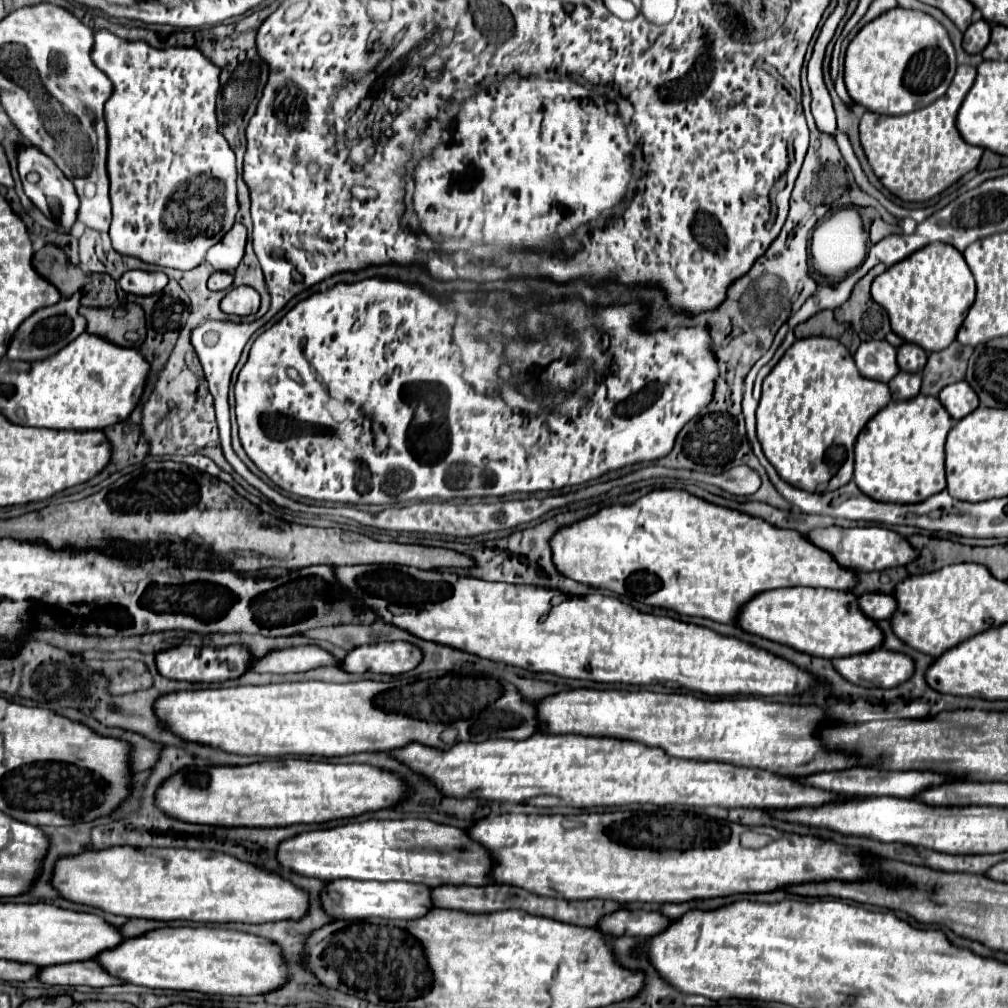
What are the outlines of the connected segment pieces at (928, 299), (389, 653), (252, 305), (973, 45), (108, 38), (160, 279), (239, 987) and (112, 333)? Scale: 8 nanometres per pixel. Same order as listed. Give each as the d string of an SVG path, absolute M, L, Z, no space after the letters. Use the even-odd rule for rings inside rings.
M931 243L881 273L871 285L871 295L887 311L895 335L903 341L915 341L915 345L933 353L943 351L955 341L975 301L975 279L955 247Z
M385 641L375 645L361 645L349 651L339 665L345 673L387 673L399 675L415 669L421 661L421 651L405 641Z
M235 287L221 301L223 313L251 315L259 311L259 293L251 287Z
M979 19L979 21L971 23L969 29L963 33L963 49L965 49L969 55L981 53L981 51L987 47L989 35L991 35L991 33L989 33L987 21Z
M97 31L91 57L115 85L105 105L109 131L107 171L113 203L113 221L109 229L111 245L121 255L137 257L159 267L189 271L205 261L205 253L221 237L195 235L185 241L175 239L161 219L167 199L191 177L207 175L215 179L219 187L229 187L229 221L223 221L227 229L233 227L239 211L235 157L229 157L233 151L217 131L215 119L219 67L193 47L155 49L145 41L119 41L119 37L107 31ZM171 121L175 129L169 129Z
M127 271L121 279L119 285L125 293L133 295L151 295L159 293L167 285L167 275L165 273L147 273L147 271Z
M163 927L149 931L135 939L125 939L119 947L101 953L97 957L101 965L115 977L153 989L173 989L173 991L199 991L209 995L267 995L289 981L285 967L285 957L279 945L267 941L265 937L221 929L221 927Z
M135 303L123 305L119 309L89 309L79 307L79 313L87 319L87 333L99 335L113 345L133 347L145 341L145 317L143 309Z

